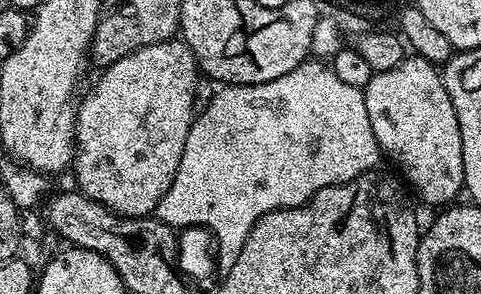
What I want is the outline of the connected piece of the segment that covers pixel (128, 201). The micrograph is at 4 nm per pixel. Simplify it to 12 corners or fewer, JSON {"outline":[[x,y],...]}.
{"outline":[[184,40],[100,71],[77,107],[76,189],[147,218],[193,127]]}

